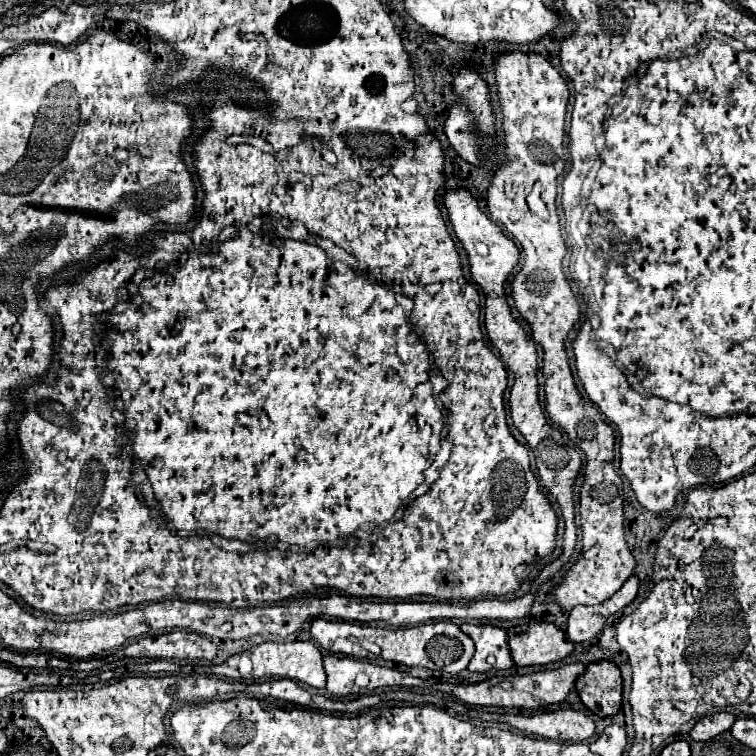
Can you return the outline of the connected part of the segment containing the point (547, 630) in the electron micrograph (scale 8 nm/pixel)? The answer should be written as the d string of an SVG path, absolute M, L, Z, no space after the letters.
M551 622L523 624L509 630L509 648L517 666L543 666L567 658L573 644Z

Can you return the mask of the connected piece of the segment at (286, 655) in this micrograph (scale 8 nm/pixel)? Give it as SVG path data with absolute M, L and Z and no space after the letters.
M265 642L259 646L252 647L242 653L239 653L239 661L241 655L246 655L251 659L252 672L246 678L291 678L295 682L303 682L311 688L325 688L325 670L323 670L323 654L319 652L319 648L313 642L289 642L289 644L277 644L277 642Z

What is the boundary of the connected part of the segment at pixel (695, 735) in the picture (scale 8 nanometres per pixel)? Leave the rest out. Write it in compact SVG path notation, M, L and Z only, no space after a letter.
M715 712L715 714L707 714L705 718L699 718L697 724L693 726L693 730L689 732L691 740L699 740L699 742L707 742L715 736L719 736L721 732L729 730L735 722L735 716L731 712Z

